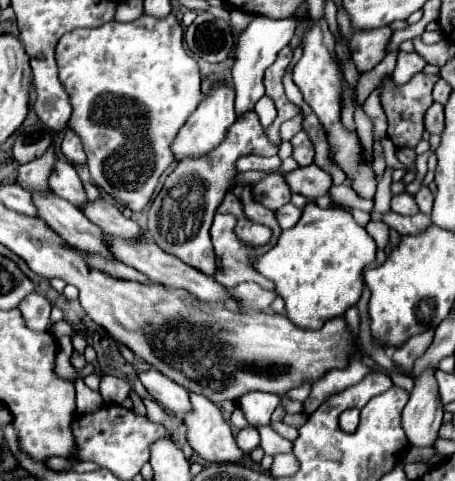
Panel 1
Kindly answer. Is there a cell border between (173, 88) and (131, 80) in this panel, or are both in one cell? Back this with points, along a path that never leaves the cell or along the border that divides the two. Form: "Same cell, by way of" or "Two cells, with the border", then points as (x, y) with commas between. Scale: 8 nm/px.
Same cell, by way of (152, 91)

